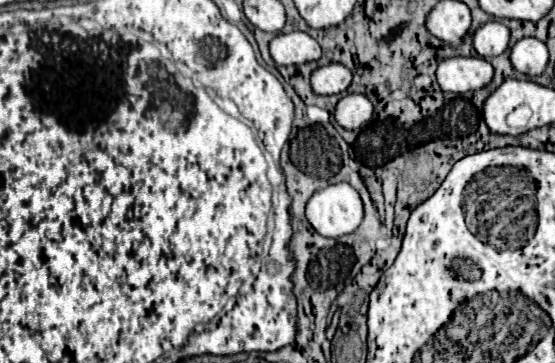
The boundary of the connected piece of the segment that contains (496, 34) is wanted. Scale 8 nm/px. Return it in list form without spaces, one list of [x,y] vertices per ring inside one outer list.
[[[486,22],[474,32],[474,48],[478,56],[498,56],[508,48],[510,42],[510,30],[502,22]]]

